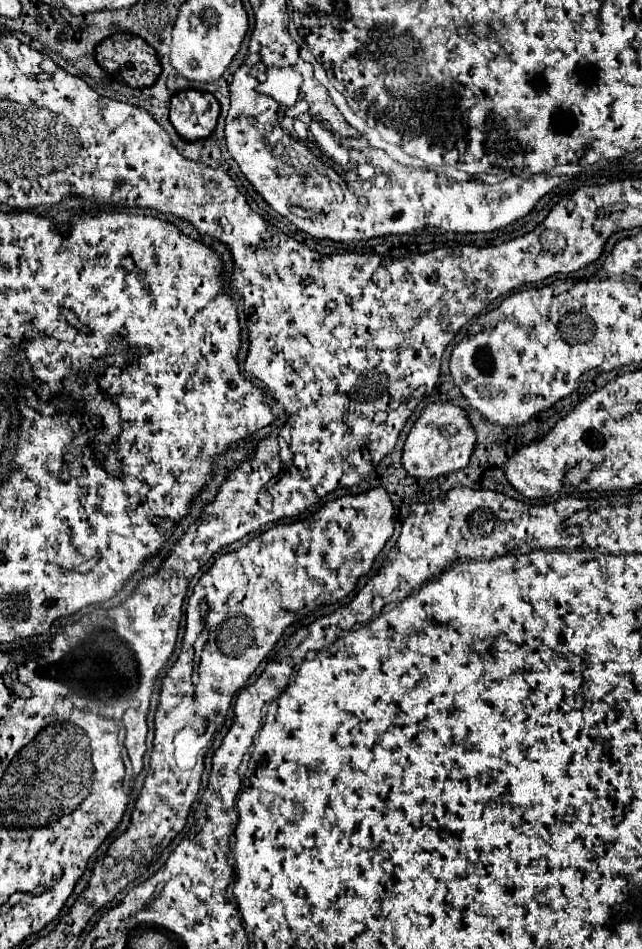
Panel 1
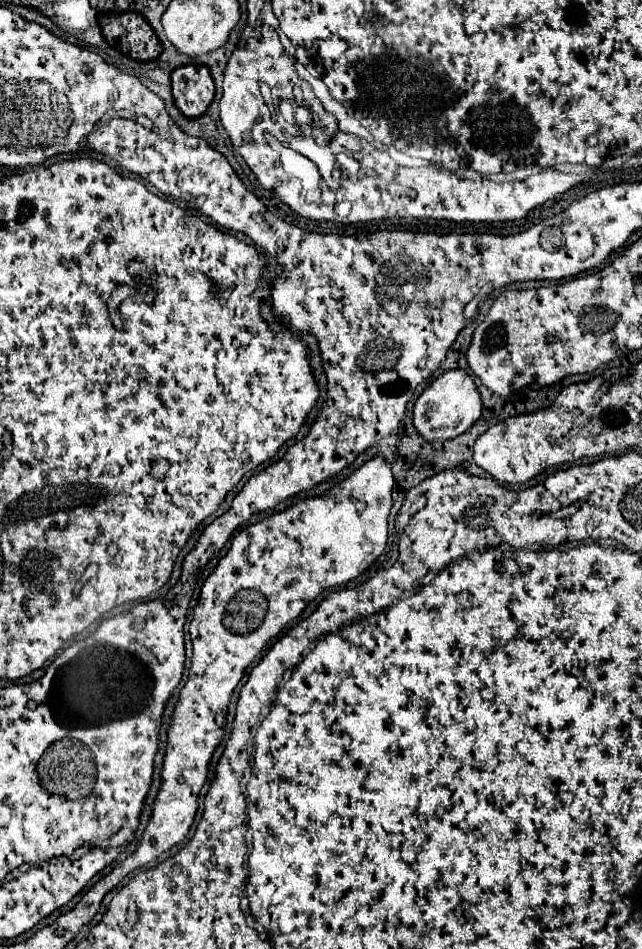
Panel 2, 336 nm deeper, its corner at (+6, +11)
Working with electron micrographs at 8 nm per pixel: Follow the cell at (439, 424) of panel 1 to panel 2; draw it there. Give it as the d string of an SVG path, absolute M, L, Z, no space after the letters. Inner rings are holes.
M454 368L440 374L414 402L414 426L426 440L456 438L464 434L480 416L482 416L480 392L472 376L462 368Z

